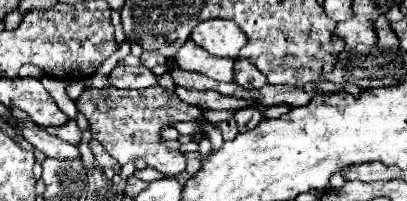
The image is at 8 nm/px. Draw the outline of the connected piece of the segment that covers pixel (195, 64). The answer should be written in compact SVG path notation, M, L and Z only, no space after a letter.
M186 40L184 46L180 46L176 52L176 64L184 70L194 70L214 80L234 82L234 58L216 58L200 50L200 46L192 40Z

